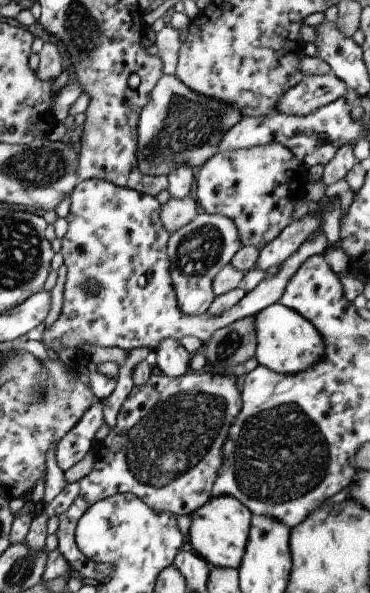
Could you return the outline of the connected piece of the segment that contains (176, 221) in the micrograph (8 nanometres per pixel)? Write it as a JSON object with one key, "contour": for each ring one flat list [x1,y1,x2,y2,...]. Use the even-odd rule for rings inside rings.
{"contour":[[190,195,181,199,170,197,161,205,161,224,172,235,183,226,187,226,189,222,193,222,199,211,198,202]]}

